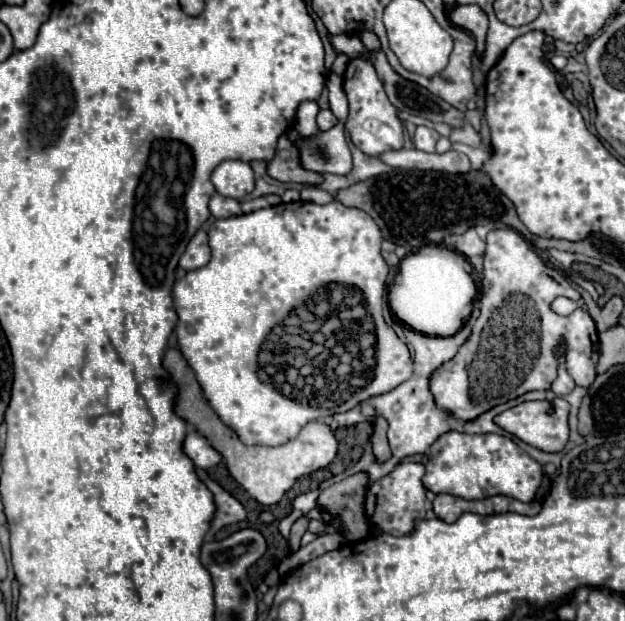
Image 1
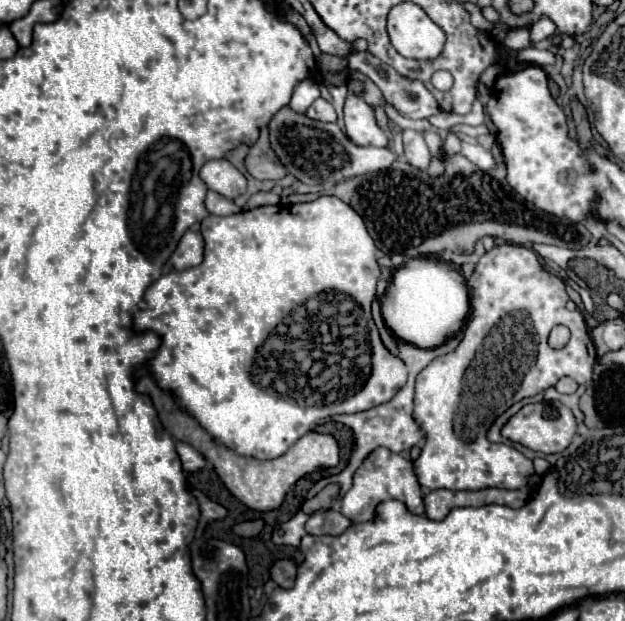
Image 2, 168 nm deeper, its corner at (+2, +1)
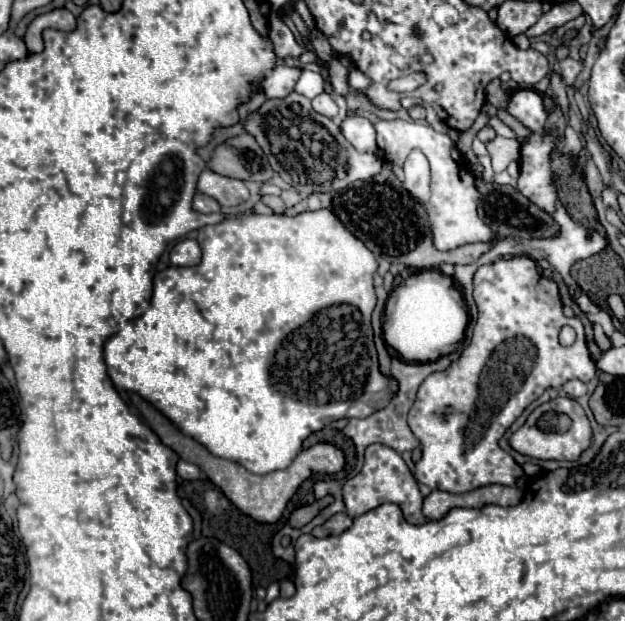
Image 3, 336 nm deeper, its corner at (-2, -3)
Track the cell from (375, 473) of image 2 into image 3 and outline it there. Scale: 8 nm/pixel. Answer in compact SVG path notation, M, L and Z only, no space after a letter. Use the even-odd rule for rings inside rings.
M372 444L366 448L364 468L354 478L346 480L346 484L342 488L342 498L346 504L346 514L350 518L366 514L384 502L392 502L392 504L400 506L404 518L410 524L424 524L426 522L426 518L422 514L422 494L418 490L418 484L410 472L410 468L406 466L406 462L402 460L402 456L396 450L382 446L382 444Z

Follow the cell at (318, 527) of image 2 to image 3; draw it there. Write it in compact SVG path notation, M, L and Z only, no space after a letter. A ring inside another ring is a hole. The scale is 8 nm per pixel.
M340 512L340 514L334 514L330 520L326 520L322 526L316 526L312 530L312 534L316 538L324 538L324 536L332 536L332 534L342 534L350 524L352 524L352 518L348 514L344 514L344 512Z

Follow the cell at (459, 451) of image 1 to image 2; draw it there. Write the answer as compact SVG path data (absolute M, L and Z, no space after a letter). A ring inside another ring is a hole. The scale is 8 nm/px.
M498 244L488 250L474 268L474 274L468 278L470 288L470 304L472 318L464 330L464 338L460 346L444 356L438 356L430 366L426 366L416 378L416 398L414 398L414 418L420 428L426 432L426 442L420 458L414 462L416 474L422 486L436 490L482 490L482 488L506 488L520 490L526 488L528 478L534 474L534 464L530 458L518 452L513 446L492 443L486 438L486 432L494 418L498 418L504 410L516 404L522 398L544 392L554 386L562 376L574 378L578 384L588 384L592 380L592 368L596 364L594 342L588 334L582 312L570 312L566 302L570 300L566 294L564 282L546 272L534 250L518 244ZM502 320L508 320L508 328L494 328ZM564 324L570 328L572 338L566 348L550 350L548 334L554 326ZM492 330L498 332L500 340L490 340Z

